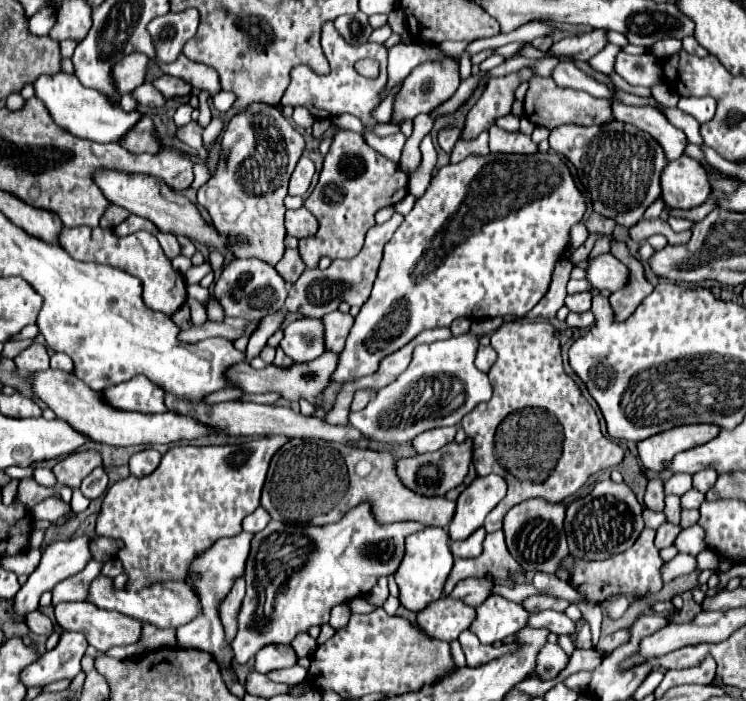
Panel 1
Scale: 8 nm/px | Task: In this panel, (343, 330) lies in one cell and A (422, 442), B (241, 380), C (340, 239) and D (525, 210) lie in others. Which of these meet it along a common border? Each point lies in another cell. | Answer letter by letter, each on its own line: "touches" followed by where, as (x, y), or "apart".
A: apart
B: touches (332, 351)
C: apart
D: touches (347, 336)

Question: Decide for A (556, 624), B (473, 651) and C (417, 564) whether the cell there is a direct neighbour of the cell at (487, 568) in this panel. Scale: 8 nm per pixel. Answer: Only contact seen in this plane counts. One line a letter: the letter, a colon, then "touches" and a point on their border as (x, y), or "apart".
A: apart
B: apart
C: touches (447, 576)

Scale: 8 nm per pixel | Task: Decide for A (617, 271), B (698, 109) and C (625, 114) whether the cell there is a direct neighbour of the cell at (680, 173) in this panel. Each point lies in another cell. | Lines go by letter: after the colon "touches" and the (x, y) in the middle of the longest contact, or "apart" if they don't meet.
A: apart
B: apart
C: touches (675, 158)

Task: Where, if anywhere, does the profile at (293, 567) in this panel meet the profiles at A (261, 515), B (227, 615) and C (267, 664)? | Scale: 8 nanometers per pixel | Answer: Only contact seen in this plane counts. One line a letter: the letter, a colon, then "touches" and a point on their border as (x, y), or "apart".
A: touches (263, 528)
B: touches (239, 610)
C: touches (271, 644)

